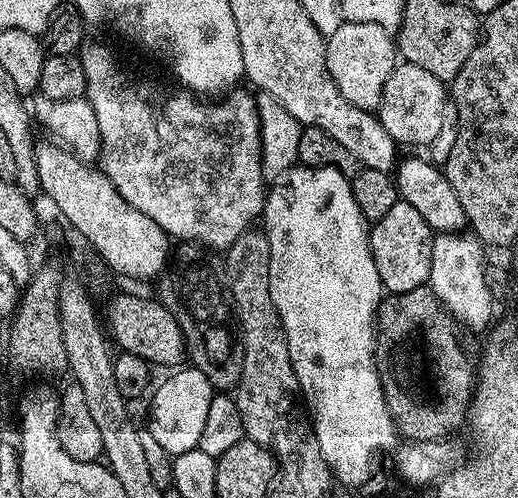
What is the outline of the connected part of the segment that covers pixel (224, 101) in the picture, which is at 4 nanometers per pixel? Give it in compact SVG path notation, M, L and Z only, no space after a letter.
M86 42L81 45L79 55L83 62L83 70L87 74L84 99L88 100L91 110L95 110L95 119L99 122L99 134L101 135L99 167L107 178L111 178L115 190L119 190L119 194L123 194L123 198L127 198L127 202L131 202L135 210L143 210L143 214L147 214L151 222L159 222L166 236L177 242L192 242L210 250L227 250L233 245L235 238L239 238L239 234L250 231L252 224L249 223L256 216L258 219L265 211L267 191L267 181L261 169L261 123L257 113L257 96L252 91L249 93L234 90L220 97L216 102L206 102L181 86L168 88L167 85L156 84L153 80L136 80L131 73L124 72L117 65L112 50L105 44Z

